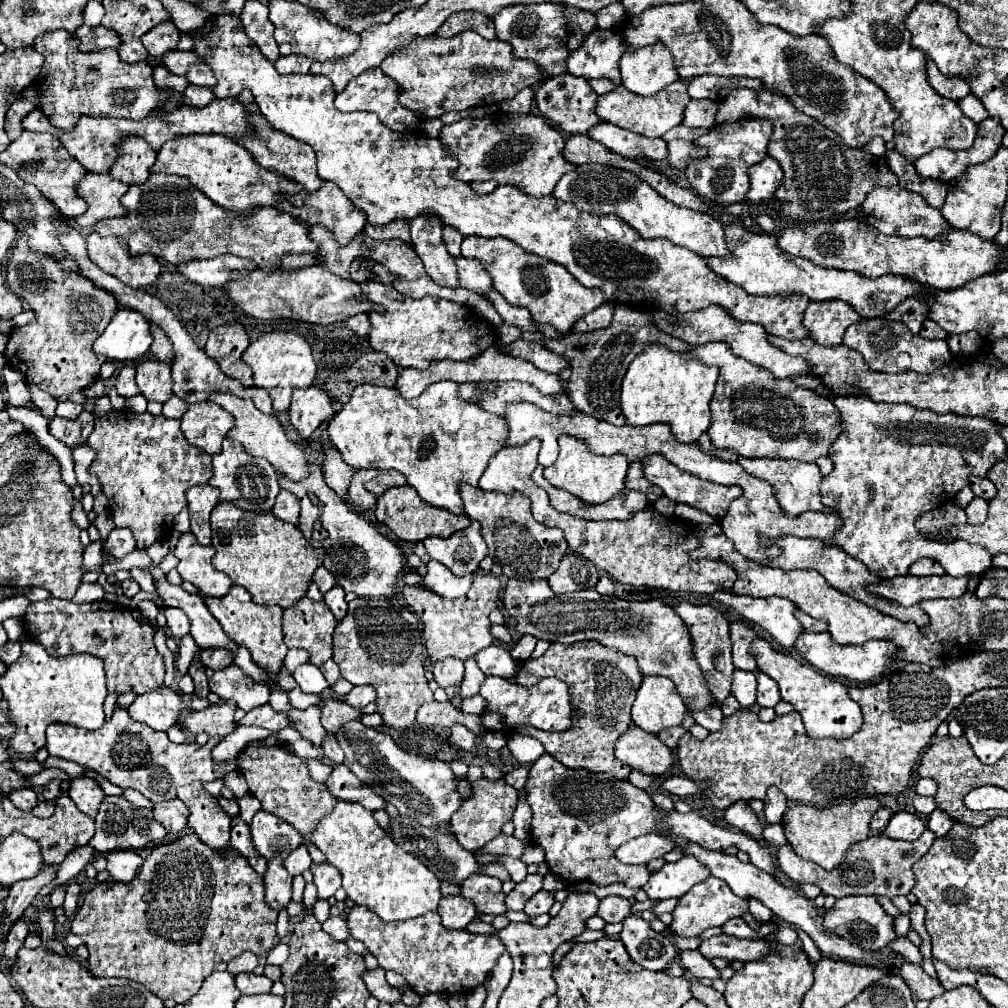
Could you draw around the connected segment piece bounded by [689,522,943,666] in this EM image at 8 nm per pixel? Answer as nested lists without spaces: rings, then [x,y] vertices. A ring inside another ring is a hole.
[[[719,522],[709,524],[709,526],[701,526],[701,530],[697,532],[697,538],[699,538],[699,546],[693,552],[689,552],[691,558],[713,558],[713,560],[721,560],[721,562],[729,564],[737,572],[735,592],[751,594],[751,596],[759,596],[759,598],[769,598],[769,596],[787,598],[805,614],[809,614],[813,618],[827,620],[829,634],[839,644],[863,644],[871,638],[881,638],[881,640],[891,640],[901,648],[899,660],[921,662],[927,666],[941,666],[943,664],[941,644],[929,642],[929,638],[925,634],[921,634],[921,630],[913,622],[899,622],[891,616],[881,614],[875,608],[869,608],[867,604],[863,604],[855,598],[847,598],[845,594],[827,586],[827,582],[823,582],[823,576],[819,576],[815,570],[783,572],[783,570],[777,570],[771,566],[755,564],[735,550],[733,542],[723,534]]]

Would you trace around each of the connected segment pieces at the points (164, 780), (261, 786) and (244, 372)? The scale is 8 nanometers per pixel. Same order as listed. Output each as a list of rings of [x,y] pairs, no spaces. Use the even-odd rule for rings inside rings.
[[[115,706],[113,716],[105,720],[105,724],[99,730],[83,730],[61,722],[47,726],[49,756],[73,760],[81,766],[93,768],[95,772],[105,776],[111,784],[139,790],[151,802],[175,798],[175,790],[183,784],[191,784],[195,780],[203,782],[215,780],[211,750],[221,740],[223,736],[211,736],[207,744],[197,742],[173,744],[165,732],[155,732],[149,726],[135,722],[129,716],[129,706]]]
[[[251,742],[239,752],[239,768],[249,784],[249,792],[255,798],[259,798],[261,810],[269,810],[277,814],[301,834],[303,844],[307,846],[313,862],[317,862],[317,856],[323,856],[323,854],[311,842],[307,842],[307,838],[315,830],[317,822],[333,810],[337,802],[335,796],[331,796],[331,792],[323,784],[311,780],[305,768],[305,760],[293,756],[281,746],[265,746],[265,748],[257,748],[257,746],[259,746],[257,742]],[[267,772],[277,772],[277,774],[267,782]]]
[[[229,322],[211,330],[205,344],[205,354],[217,360],[217,364],[229,378],[239,380],[243,386],[253,386],[251,368],[241,360],[241,354],[247,350],[247,346],[249,336],[245,328],[237,322]]]

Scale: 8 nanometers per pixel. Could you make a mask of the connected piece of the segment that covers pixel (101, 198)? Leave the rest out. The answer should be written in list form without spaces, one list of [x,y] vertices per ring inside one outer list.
[[[89,172],[77,186],[77,194],[89,204],[87,212],[77,216],[79,226],[93,226],[103,218],[123,218],[127,210],[121,206],[121,196],[127,192],[127,184],[111,178],[111,174],[93,174]]]

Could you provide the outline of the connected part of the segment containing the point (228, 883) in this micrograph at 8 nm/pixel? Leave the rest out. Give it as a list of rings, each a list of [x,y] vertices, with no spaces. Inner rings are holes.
[[[187,832],[185,836],[173,840],[173,842],[165,842],[155,846],[149,856],[145,858],[143,866],[139,868],[139,872],[135,874],[135,878],[131,882],[115,882],[115,880],[107,880],[107,882],[99,882],[93,886],[93,890],[89,890],[83,898],[83,904],[79,908],[79,912],[75,914],[73,922],[71,922],[71,932],[77,934],[87,950],[89,950],[89,972],[93,976],[99,978],[111,978],[111,976],[121,976],[121,978],[129,978],[135,980],[139,984],[143,984],[151,994],[159,996],[161,1000],[175,1000],[175,1002],[187,1002],[191,996],[197,994],[197,990],[201,988],[203,978],[207,978],[207,974],[211,974],[215,970],[217,962],[229,962],[235,956],[243,954],[243,952],[253,952],[253,954],[267,954],[273,948],[273,940],[275,940],[275,924],[277,924],[277,912],[271,910],[271,906],[265,904],[265,894],[263,894],[263,878],[259,878],[259,874],[255,870],[251,870],[247,858],[243,858],[237,850],[227,848],[227,850],[213,850],[211,846],[205,846],[195,832]]]

